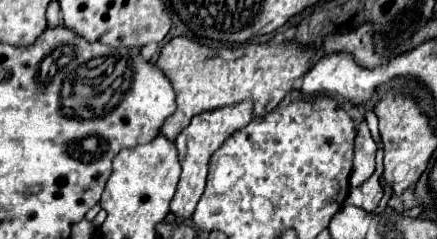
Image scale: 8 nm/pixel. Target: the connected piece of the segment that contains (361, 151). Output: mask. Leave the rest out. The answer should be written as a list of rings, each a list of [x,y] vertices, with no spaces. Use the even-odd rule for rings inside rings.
[[[362,120],[356,126],[356,138],[354,138],[354,168],[350,174],[350,187],[358,187],[363,184],[376,168],[376,142],[370,136],[370,130],[366,126],[366,120]]]

